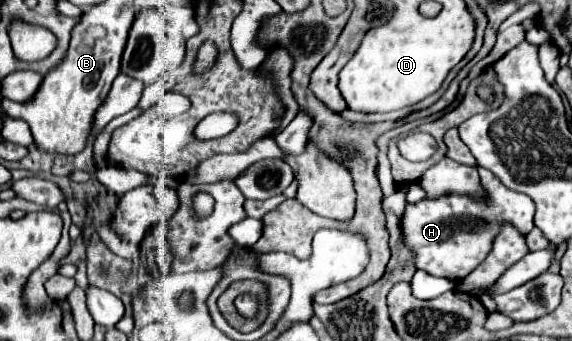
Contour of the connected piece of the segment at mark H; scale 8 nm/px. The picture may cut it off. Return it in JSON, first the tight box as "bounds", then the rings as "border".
{"bounds":[400,168,534,282],"border":[[[480,168],[482,186],[488,190],[486,202],[476,202],[466,196],[444,196],[436,200],[420,200],[408,204],[400,222],[404,244],[414,254],[414,268],[432,276],[442,276],[454,282],[466,278],[490,252],[492,240],[500,230],[500,222],[514,224],[522,234],[534,228],[534,202],[520,192],[508,190],[490,170]]]}

